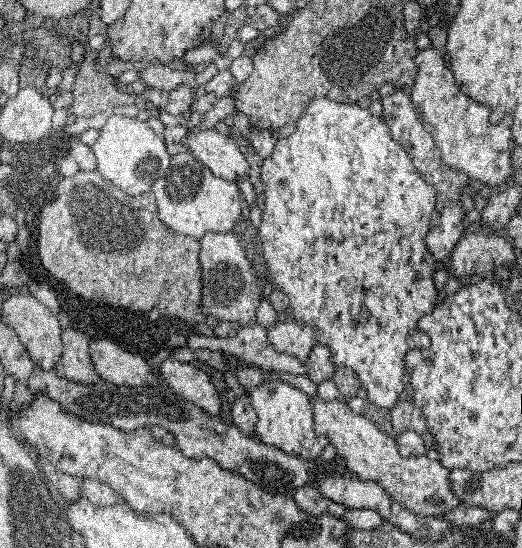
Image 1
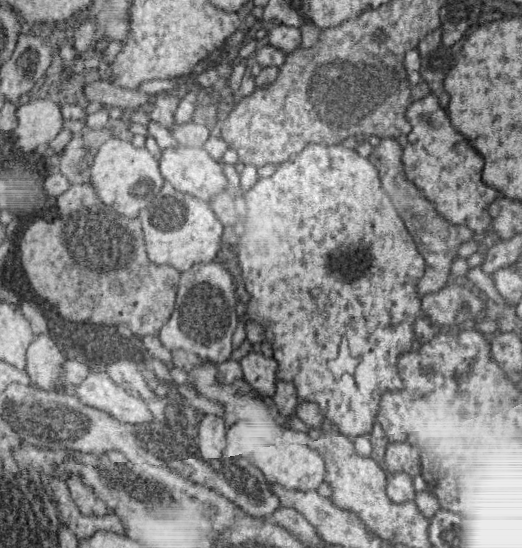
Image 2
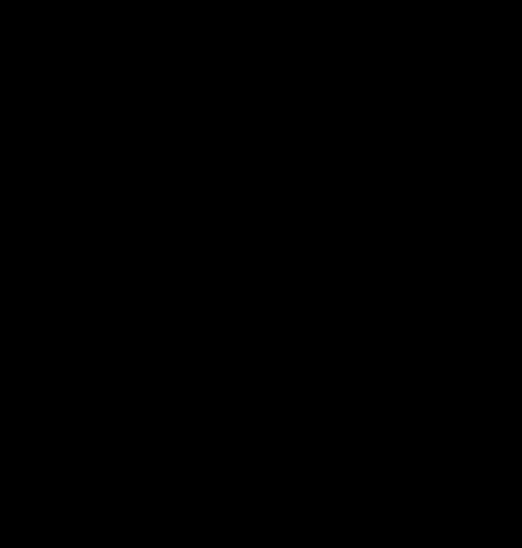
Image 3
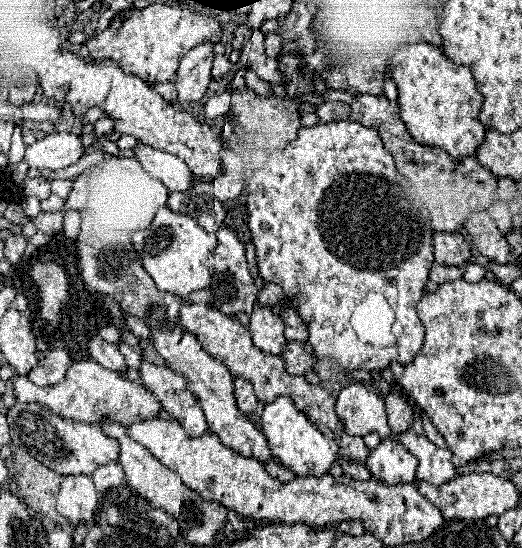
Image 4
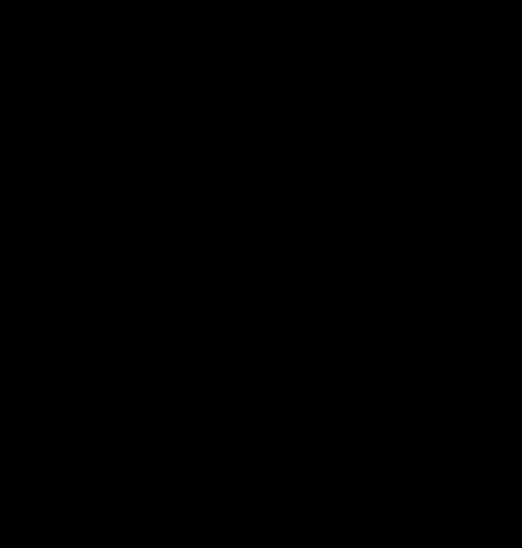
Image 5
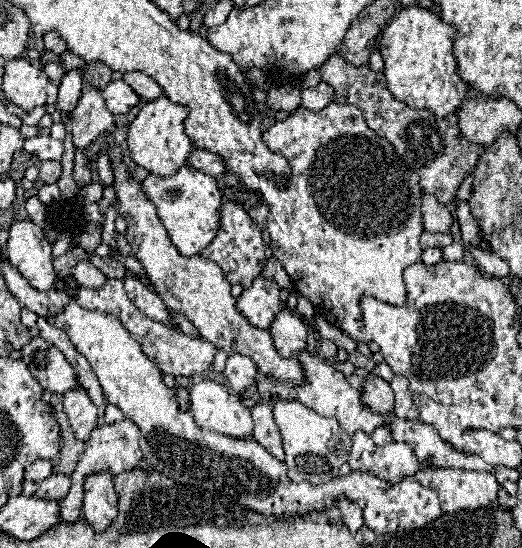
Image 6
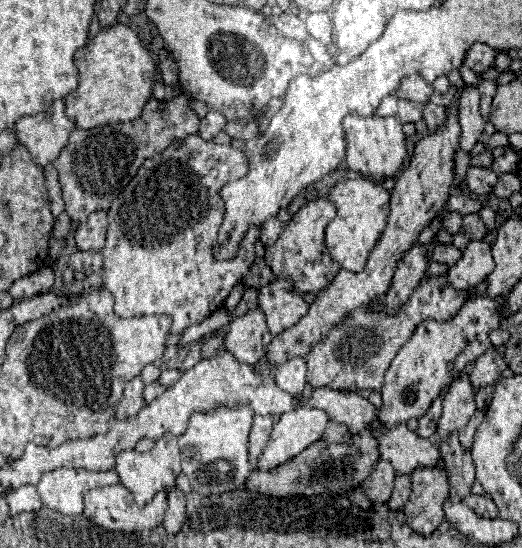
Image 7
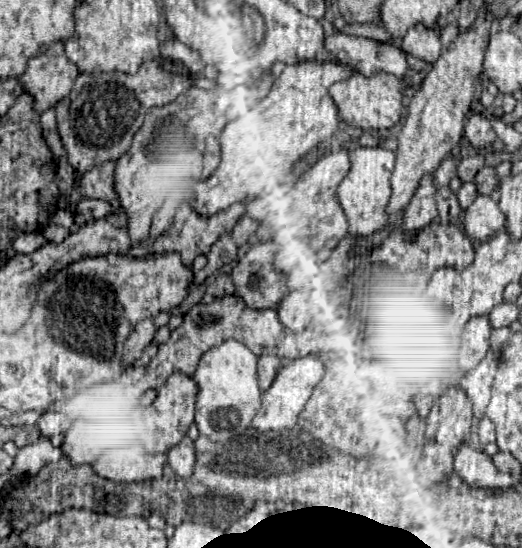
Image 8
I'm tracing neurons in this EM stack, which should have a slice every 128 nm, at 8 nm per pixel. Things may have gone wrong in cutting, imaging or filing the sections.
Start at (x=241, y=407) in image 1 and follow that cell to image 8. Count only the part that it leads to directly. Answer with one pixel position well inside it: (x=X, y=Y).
(x=295, y=309)

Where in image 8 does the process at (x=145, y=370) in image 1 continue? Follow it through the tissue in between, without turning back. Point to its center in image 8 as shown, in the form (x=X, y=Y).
(x=280, y=404)

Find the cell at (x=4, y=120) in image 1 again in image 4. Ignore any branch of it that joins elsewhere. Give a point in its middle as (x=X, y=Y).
(x=55, y=152)

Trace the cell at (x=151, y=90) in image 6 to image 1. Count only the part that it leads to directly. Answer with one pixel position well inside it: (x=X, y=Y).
(x=217, y=152)

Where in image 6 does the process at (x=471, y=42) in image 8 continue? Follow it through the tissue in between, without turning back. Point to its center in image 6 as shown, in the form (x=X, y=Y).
(x=190, y=286)

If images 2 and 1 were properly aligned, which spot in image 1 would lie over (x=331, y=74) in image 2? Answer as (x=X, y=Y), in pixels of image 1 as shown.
(x=328, y=33)

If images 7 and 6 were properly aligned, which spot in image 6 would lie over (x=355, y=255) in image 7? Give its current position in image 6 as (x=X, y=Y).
(x=180, y=244)

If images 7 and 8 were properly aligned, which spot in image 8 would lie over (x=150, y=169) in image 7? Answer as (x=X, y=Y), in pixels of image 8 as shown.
(x=146, y=119)

